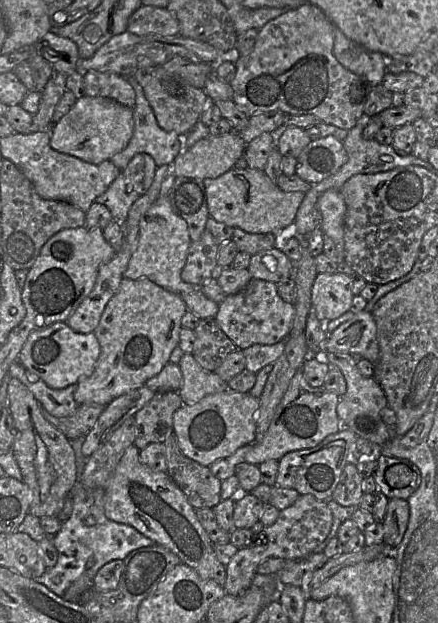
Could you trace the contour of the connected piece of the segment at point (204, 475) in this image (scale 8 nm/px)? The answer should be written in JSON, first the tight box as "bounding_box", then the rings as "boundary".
{"bounding_box":[164,434,221,509],"boundary":[[[173,434],[164,442],[166,447],[166,460],[168,465],[167,473],[177,486],[183,491],[189,503],[194,509],[213,509],[221,501],[221,480],[210,470],[210,467],[185,456],[180,450],[176,436]]]}

